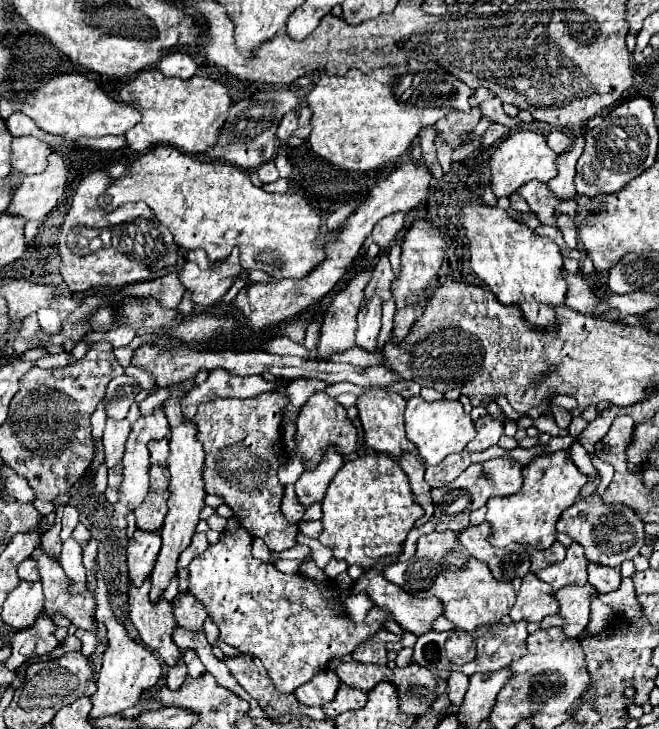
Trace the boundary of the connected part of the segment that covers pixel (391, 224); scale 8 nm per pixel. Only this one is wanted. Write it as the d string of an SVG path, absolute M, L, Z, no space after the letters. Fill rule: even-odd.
M393 212L391 216L377 222L377 226L371 232L371 240L377 242L381 248L389 248L389 244L397 238L397 232L403 228L403 224L405 224L405 214Z

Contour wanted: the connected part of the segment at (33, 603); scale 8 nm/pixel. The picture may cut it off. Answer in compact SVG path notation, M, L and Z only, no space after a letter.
M21 582L1 606L1 618L5 624L23 630L33 626L43 612L43 588L41 582Z

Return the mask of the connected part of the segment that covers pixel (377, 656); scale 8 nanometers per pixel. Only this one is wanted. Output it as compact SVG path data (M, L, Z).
M379 630L373 634L365 644L361 644L353 652L353 660L365 662L365 664L387 664L387 642L399 642L401 636L389 634L385 630Z

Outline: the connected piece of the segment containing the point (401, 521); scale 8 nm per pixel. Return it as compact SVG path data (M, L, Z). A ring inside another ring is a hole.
M387 454L364 455L345 462L331 480L323 498L323 532L319 536L319 542L329 546L333 550L333 556L345 560L347 564L357 564L365 570L383 568L397 562L403 552L403 542L409 528L423 514L425 510L421 508L421 504L415 502L415 496L407 482L407 474L401 470L401 466Z

